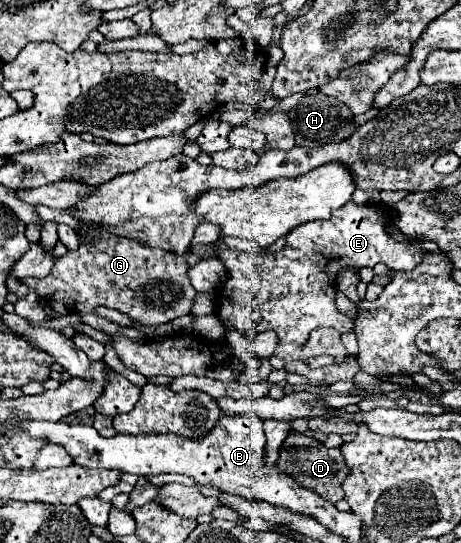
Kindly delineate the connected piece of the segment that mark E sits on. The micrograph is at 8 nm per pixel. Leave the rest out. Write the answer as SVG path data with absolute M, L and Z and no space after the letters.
M348 202L346 206L342 206L340 210L334 210L332 216L328 220L314 220L314 222L306 222L302 226L296 226L288 236L286 236L286 244L282 250L278 252L264 252L264 254L254 254L254 252L240 252L240 250L232 250L224 244L224 240L220 238L214 246L216 252L210 252L210 248L206 244L192 244L190 252L196 254L198 258L218 258L226 272L228 272L228 280L224 282L222 294L220 294L220 306L216 312L216 318L222 322L224 326L224 336L228 334L228 330L240 330L250 342L256 340L256 336L260 332L266 330L274 330L278 334L278 348L276 348L276 356L278 358L294 358L297 359L297 352L300 352L302 346L308 340L308 332L312 332L312 328L334 328L340 334L352 330L352 320L344 314L340 314L336 310L336 278L340 271L345 268L356 269L374 268L378 262L384 262L388 268L392 270L414 270L424 254L428 254L428 250L420 248L418 244L422 242L422 238L410 238L406 236L402 242L394 240L392 234L388 232L388 224L390 224L390 212L378 204L356 204L356 202Z

